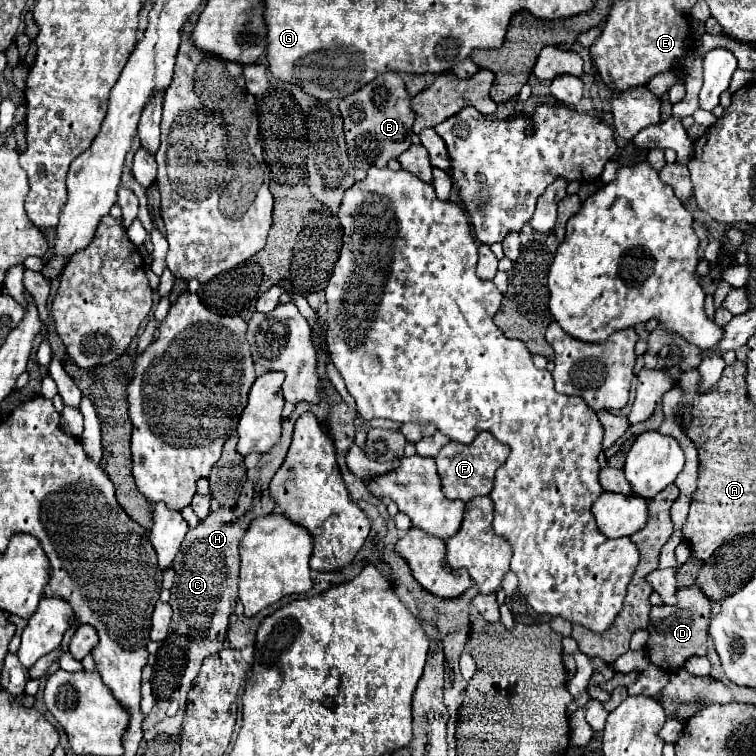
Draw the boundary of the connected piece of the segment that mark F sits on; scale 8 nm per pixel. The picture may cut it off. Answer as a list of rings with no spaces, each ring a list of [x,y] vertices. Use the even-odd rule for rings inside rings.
[[[480,432],[472,444],[460,444],[450,440],[434,458],[438,466],[438,476],[444,486],[444,494],[450,500],[472,500],[476,496],[486,496],[492,490],[494,472],[506,462],[510,454],[510,448],[502,442],[498,442],[490,432]]]

